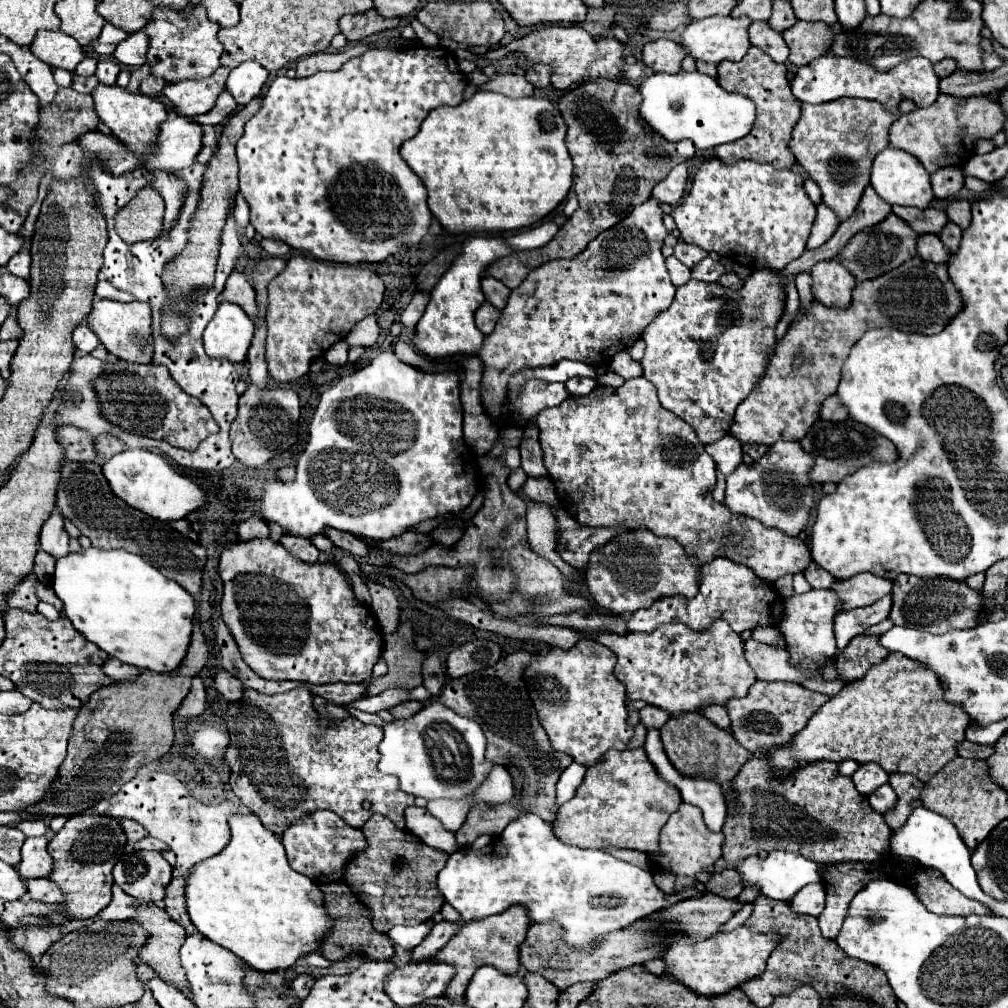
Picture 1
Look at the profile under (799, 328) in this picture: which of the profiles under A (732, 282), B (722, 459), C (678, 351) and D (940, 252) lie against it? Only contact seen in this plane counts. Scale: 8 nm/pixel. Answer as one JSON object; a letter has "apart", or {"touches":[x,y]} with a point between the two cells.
{"A":"apart","B":{"touches":[736,439]},"C":{"touches":[754,385]},"D":{"touches":[929,261]}}

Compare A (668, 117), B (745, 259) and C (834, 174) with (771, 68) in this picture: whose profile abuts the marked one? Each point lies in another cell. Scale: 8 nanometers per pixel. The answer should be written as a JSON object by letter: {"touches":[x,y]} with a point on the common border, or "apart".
{"A":{"touches":[749,99]},"B":{"touches":[751,160]},"C":{"touches":[791,134]}}

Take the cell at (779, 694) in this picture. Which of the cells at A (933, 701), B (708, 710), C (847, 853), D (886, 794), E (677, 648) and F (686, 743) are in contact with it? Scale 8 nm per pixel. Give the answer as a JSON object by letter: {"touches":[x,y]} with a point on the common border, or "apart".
{"A":{"touches":[804,727]},"B":{"touches":[728,716]},"C":{"touches":[763,747]},"D":"apart","E":{"touches":[744,695]},"F":{"touches":[739,743]}}

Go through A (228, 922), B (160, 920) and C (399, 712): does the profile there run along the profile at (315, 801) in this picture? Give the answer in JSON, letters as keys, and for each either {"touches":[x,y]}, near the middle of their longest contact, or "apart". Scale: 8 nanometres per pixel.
{"A":{"touches":[264,825]},"B":"apart","C":"apart"}

